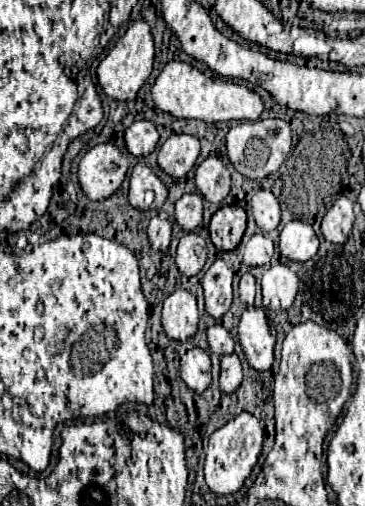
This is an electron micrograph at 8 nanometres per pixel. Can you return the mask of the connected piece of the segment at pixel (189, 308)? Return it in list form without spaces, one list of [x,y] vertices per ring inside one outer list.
[[[176,290],[164,300],[162,308],[162,328],[168,338],[184,342],[192,338],[198,330],[198,308],[196,298],[186,290]]]

